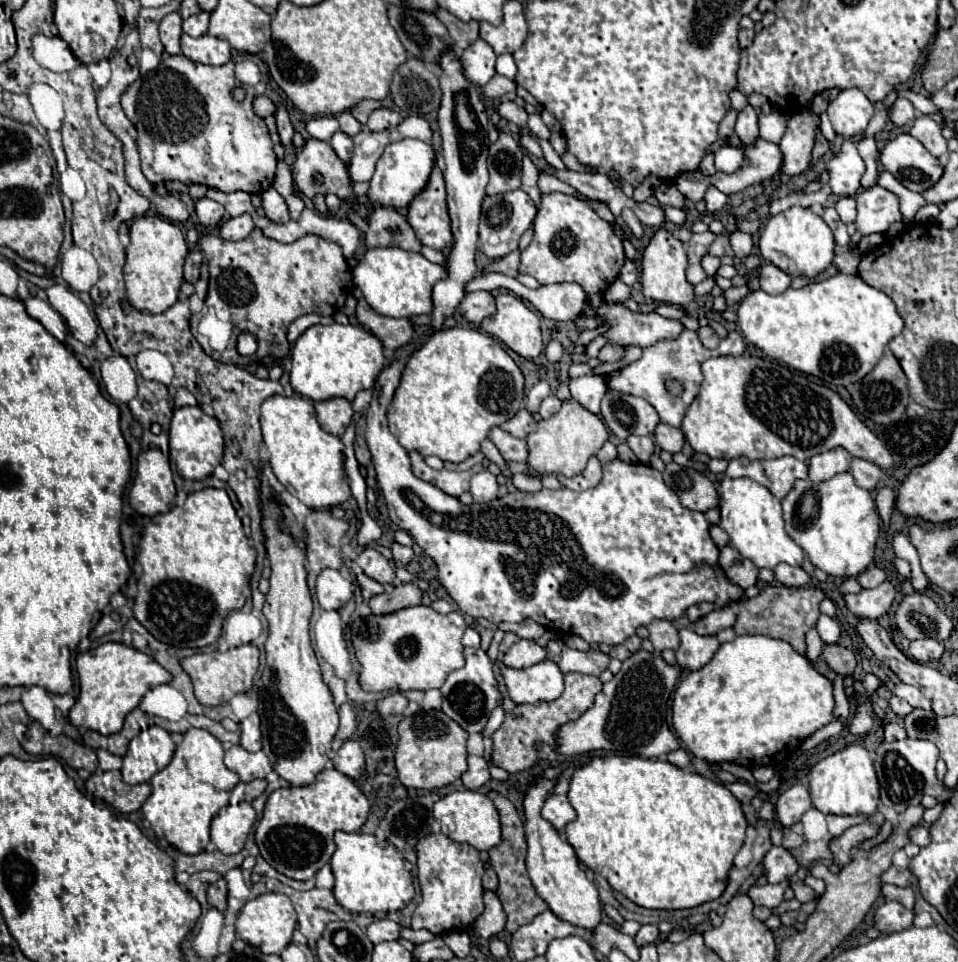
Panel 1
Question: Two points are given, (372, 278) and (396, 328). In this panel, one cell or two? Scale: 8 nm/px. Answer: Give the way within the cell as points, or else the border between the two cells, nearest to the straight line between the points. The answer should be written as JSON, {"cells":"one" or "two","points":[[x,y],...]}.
{"cells":"two","points":[[354,288],[360,289],[365,301],[377,313],[387,317],[409,318]]}

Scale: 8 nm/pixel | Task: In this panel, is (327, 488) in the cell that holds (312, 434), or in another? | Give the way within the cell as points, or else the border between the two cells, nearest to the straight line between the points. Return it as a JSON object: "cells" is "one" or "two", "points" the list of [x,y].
{"cells":"one","points":[[323,453],[321,492]]}

